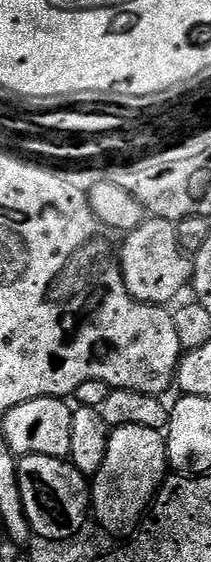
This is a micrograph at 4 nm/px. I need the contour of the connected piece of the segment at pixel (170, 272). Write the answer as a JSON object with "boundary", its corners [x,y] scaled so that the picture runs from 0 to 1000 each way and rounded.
{"boundary":[[[701,388],[588,422],[588,436],[559,441],[559,491],[588,518],[673,541],[796,544],[900,498],[900,463],[844,429],[839,400]]]}

